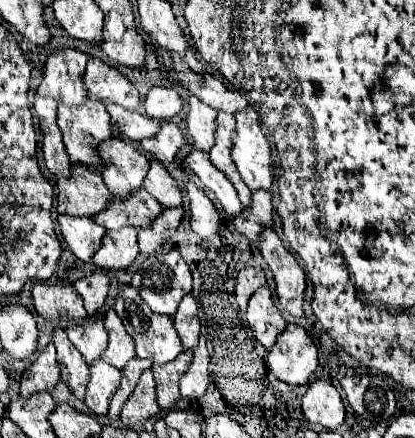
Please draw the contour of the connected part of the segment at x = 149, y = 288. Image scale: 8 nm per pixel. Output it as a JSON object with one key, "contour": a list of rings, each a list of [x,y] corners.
{"contour":[[[173,248],[167,254],[149,256],[141,264],[141,268],[135,270],[135,274],[131,278],[131,286],[135,286],[139,290],[139,294],[143,296],[143,300],[149,304],[149,308],[153,312],[173,316],[177,312],[177,306],[179,306],[181,298],[187,292],[191,292],[191,272],[189,272],[189,266],[185,264],[185,260],[181,258],[181,254]]]}

